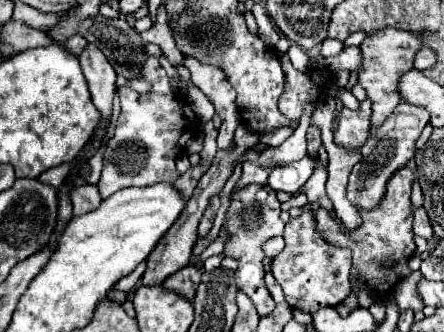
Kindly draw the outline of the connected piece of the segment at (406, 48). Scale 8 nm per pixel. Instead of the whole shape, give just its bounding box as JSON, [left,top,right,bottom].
[358,27,424,137]

